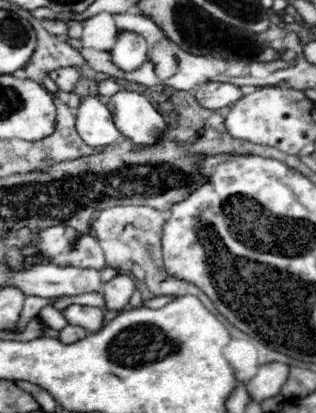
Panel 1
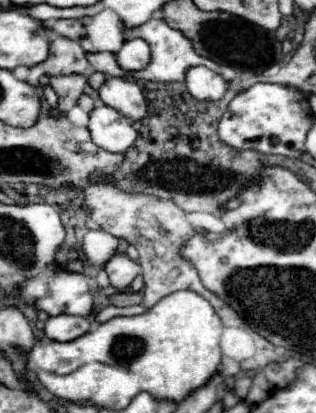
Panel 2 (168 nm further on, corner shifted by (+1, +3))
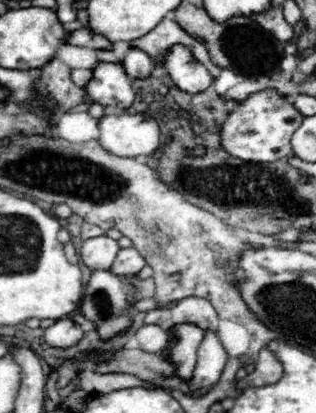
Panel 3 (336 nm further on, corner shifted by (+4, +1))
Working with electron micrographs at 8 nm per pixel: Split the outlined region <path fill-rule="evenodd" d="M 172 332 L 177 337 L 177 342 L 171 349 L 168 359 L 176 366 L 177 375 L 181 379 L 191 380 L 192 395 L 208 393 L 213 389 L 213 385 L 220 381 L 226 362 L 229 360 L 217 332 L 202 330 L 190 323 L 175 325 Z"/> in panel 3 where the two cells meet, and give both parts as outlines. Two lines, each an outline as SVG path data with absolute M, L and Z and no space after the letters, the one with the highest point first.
M182 323L175 325L172 332L177 337L177 342L168 359L176 366L177 375L181 379L191 380L197 365L197 351L205 330L190 323Z
M205 330L197 351L197 365L191 377L191 394L206 394L220 381L229 356L217 332Z

